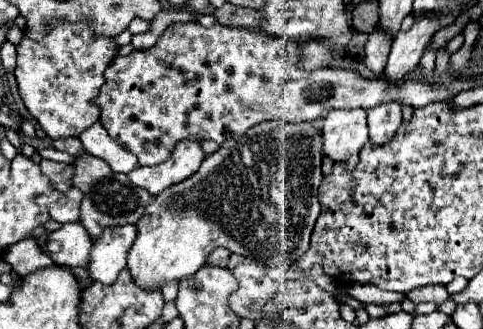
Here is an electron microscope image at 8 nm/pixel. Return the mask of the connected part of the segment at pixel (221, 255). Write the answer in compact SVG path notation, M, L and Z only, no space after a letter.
M217 247L209 257L207 257L207 263L211 263L211 265L215 265L215 267L223 267L223 269L227 269L227 263L229 263L229 257L231 257L231 253L227 251L227 249L223 249L223 247Z

